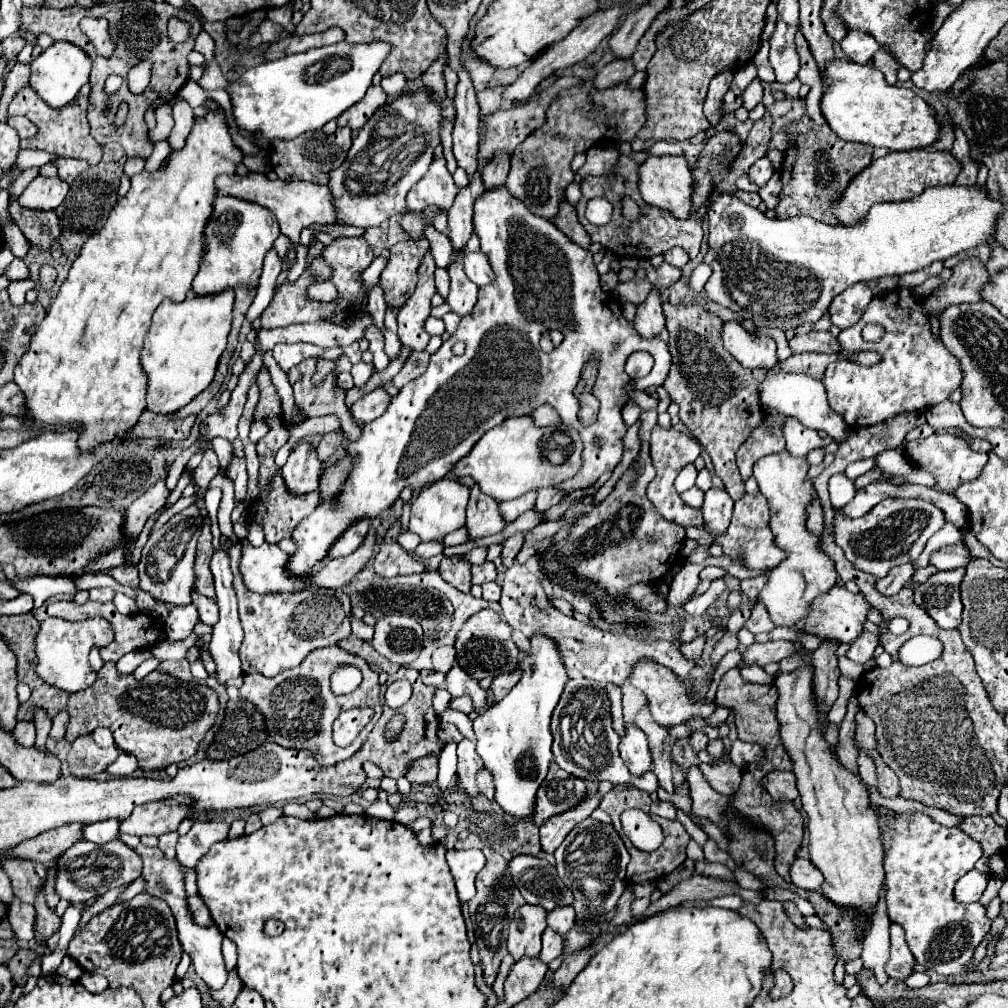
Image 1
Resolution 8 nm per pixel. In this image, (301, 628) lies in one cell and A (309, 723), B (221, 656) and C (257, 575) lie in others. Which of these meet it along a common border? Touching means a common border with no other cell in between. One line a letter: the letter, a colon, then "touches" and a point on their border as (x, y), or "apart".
A: touches (291, 667)
B: touches (237, 609)
C: touches (258, 592)

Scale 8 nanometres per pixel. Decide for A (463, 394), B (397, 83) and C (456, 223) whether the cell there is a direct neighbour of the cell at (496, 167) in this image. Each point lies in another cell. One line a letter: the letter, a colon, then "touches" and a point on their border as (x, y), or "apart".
A: touches (495, 187)
B: apart
C: touches (481, 179)

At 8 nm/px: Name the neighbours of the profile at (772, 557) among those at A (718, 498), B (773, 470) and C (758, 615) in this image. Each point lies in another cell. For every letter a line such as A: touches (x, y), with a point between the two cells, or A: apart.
A: touches (729, 523)
B: touches (773, 533)
C: apart

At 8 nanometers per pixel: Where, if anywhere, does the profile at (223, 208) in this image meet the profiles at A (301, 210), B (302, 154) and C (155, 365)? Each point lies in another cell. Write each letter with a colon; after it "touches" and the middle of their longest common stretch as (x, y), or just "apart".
A: touches (257, 204)
B: apart
C: touches (212, 295)

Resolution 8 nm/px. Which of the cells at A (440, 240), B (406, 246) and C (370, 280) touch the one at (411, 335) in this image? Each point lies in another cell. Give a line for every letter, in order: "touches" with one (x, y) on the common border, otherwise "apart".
A: touches (433, 258)
B: touches (417, 280)
C: apart

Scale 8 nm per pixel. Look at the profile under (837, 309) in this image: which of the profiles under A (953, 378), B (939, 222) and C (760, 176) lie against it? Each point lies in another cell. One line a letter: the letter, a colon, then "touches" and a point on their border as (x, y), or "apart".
A: touches (860, 316)
B: touches (846, 288)
C: apart

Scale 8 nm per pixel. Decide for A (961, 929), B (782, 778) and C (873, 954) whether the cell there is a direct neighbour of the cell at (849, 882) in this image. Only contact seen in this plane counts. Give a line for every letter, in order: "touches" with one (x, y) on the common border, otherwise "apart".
A: touches (880, 843)
B: touches (796, 782)
C: touches (876, 904)

